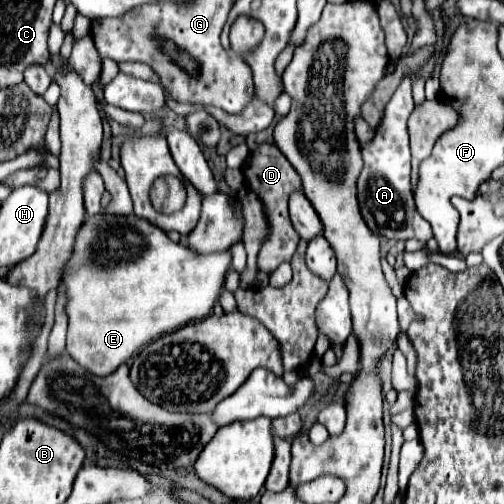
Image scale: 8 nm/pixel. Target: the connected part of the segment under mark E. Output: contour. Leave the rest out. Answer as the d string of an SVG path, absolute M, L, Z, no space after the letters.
M95 215L87 217L81 227L71 261L65 267L67 285L67 351L69 355L97 377L107 377L121 363L135 357L147 343L167 335L189 321L207 317L219 301L225 275L231 269L231 253L199 255L185 243L171 241L159 227L135 215Z

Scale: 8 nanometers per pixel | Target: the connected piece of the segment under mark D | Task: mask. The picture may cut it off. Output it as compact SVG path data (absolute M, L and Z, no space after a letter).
M261 145L257 147L247 163L243 165L243 175L247 179L247 185L263 199L263 205L265 211L267 211L267 219L269 219L269 225L271 225L271 235L269 239L263 243L265 247L259 251L259 257L257 257L257 267L259 271L271 275L281 263L289 263L291 257L295 255L297 251L297 243L299 243L299 233L295 231L291 219L289 219L289 211L287 211L287 199L289 199L289 193L295 191L295 187L299 189L301 187L301 179L297 175L297 171L293 169L293 165L283 157L283 153L275 147L275 145Z

